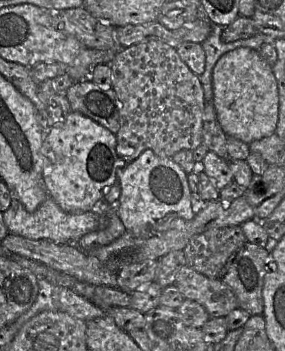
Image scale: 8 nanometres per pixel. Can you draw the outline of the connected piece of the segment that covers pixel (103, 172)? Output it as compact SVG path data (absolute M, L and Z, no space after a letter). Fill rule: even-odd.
M70 111L67 115L66 120L59 125L47 127L45 134L44 142L42 145L42 154L44 156L44 168L43 168L43 179L48 192L49 197L54 200L54 202L60 207L61 210L67 213L78 213L93 210L98 207L103 201L105 193L117 180L117 170L120 168L124 162L116 151L116 135L113 134L110 130L95 122L88 116L83 115L82 113L76 111Z

